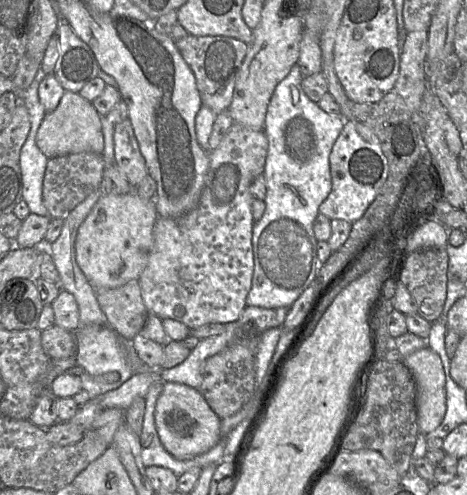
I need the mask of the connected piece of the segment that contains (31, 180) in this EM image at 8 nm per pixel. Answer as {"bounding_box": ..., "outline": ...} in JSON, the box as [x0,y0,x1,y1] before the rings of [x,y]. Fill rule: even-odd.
{"bounding_box":[20,131,50,217],"outline":[[[29,131],[20,151],[22,199],[27,203],[30,213],[50,217],[42,200],[43,177],[48,158],[36,145],[37,131]]]}

